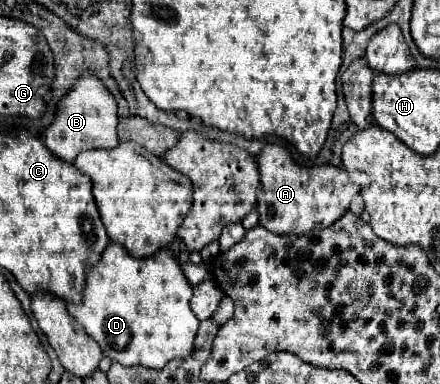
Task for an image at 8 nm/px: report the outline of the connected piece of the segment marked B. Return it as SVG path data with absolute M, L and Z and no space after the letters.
M82 75L74 87L62 97L62 103L58 103L54 121L48 125L44 133L46 147L64 161L74 161L74 157L84 149L96 149L96 147L116 147L116 125L118 125L118 105L116 99L102 87L102 81L94 75Z

